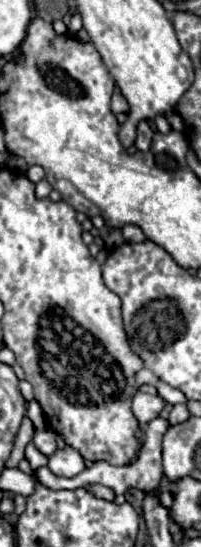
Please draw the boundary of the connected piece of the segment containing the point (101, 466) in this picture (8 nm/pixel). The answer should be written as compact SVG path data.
M155 418L147 424L145 428L145 434L143 434L143 444L141 444L141 450L139 450L139 456L133 464L127 464L127 466L113 466L109 462L95 462L91 468L87 468L87 472L81 472L79 476L75 478L59 478L55 476L47 466L41 466L37 470L33 470L33 476L37 478L39 484L51 488L51 490L75 490L75 488L81 488L81 486L87 486L87 484L103 484L103 486L109 486L115 494L125 494L127 490L131 488L137 488L145 494L155 494L159 496L161 492L161 478L163 478L163 466L161 466L161 438L163 434L167 432L169 428L169 422L163 420L163 418Z

